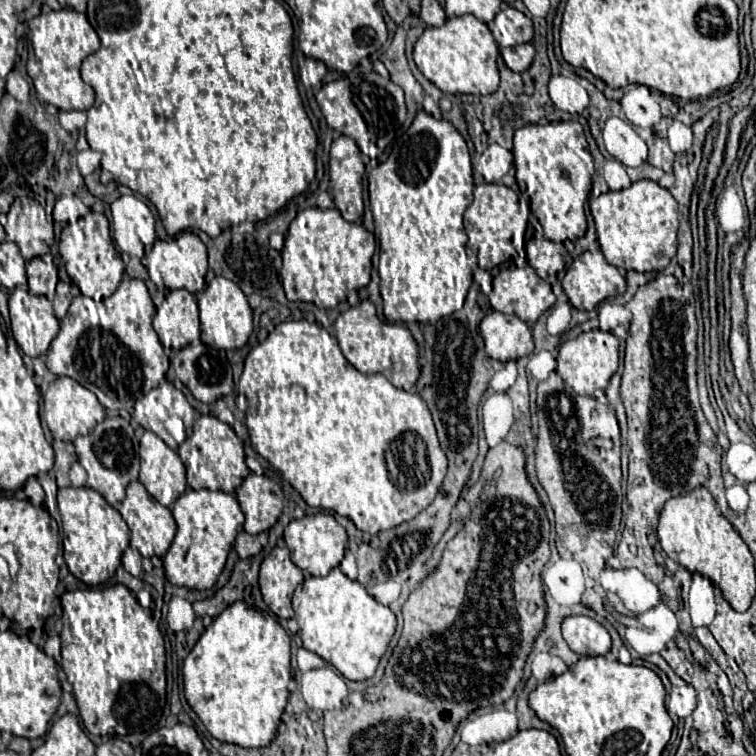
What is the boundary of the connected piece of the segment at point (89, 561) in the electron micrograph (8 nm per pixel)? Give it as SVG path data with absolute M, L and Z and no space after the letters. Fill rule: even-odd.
M87 486L59 488L57 502L63 522L63 556L69 572L87 586L97 586L113 578L117 566L121 564L121 556L129 546L129 528L121 514L109 506L99 492Z

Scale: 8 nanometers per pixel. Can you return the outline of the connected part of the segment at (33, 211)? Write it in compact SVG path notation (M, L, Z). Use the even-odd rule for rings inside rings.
M17 198L17 202L13 202L11 210L7 212L5 232L7 238L21 248L21 256L25 260L31 260L31 258L50 253L51 244L55 242L53 224L47 222L43 206L37 200L33 200L33 198Z

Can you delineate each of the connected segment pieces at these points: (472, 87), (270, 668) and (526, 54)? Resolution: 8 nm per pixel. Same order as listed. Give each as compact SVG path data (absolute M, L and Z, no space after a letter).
M471 14L449 18L443 26L427 26L413 48L421 74L445 94L491 94L499 86L499 48L485 22Z
M245 602L231 604L205 628L199 642L183 662L183 692L189 706L199 716L199 720L205 724L213 738L245 748L259 748L271 744L289 698L287 690L291 680L289 644L291 642L287 632L273 616L261 614L259 610L247 606Z
M519 44L513 48L501 48L501 56L507 64L507 68L511 68L513 72L525 72L535 56L533 44Z

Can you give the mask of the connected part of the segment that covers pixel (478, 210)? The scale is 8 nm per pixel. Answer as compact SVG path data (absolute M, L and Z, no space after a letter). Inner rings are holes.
M493 182L493 184L475 186L475 200L464 213L464 227L468 236L468 245L473 245L478 250L477 258L481 268L491 270L517 256L511 242L511 228L509 228L517 212L519 212L517 194L505 184Z

